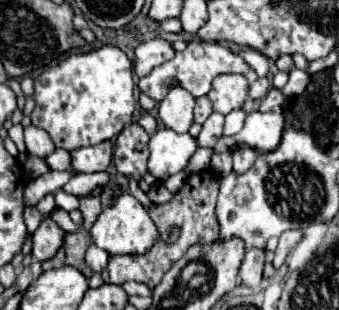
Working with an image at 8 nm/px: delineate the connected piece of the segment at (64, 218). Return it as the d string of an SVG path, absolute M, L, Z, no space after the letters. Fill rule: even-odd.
M56 210L54 214L52 214L52 220L64 230L64 232L68 232L68 234L72 234L72 232L78 232L78 226L70 220L70 216L68 216L68 212L64 212L64 210Z

